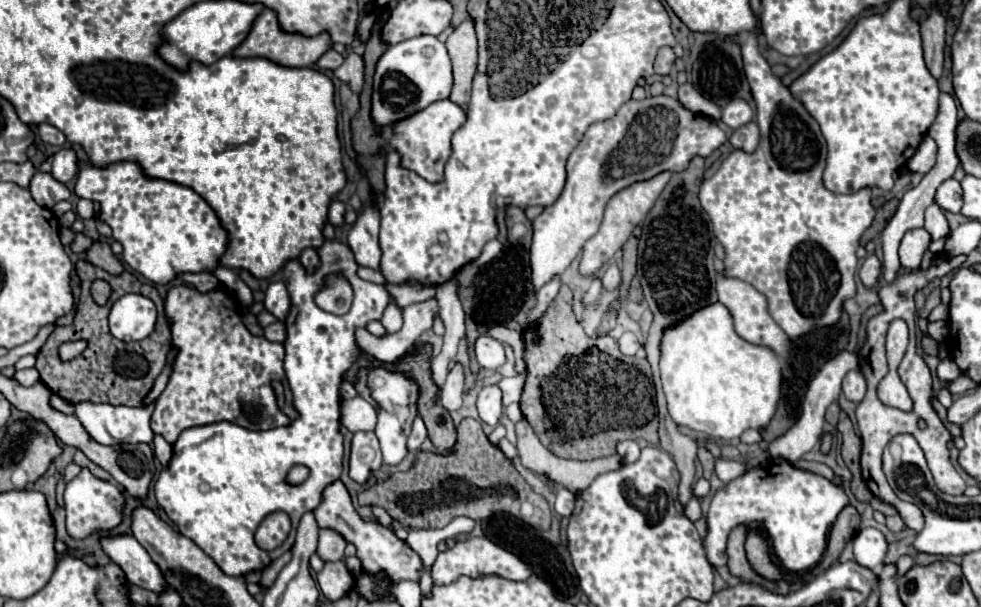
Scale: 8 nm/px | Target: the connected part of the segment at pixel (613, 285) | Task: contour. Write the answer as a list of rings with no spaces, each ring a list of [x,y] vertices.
[[[610,265],[602,277],[602,285],[606,291],[616,291],[620,285],[620,271],[616,265]]]

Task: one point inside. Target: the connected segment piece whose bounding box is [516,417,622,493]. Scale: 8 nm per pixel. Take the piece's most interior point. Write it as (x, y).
(576, 475)

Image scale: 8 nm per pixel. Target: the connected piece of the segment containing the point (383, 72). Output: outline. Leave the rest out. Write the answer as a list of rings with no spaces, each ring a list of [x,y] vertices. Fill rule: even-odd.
[[[420,35],[402,43],[390,45],[380,57],[374,73],[372,93],[372,117],[382,129],[388,129],[392,121],[404,119],[438,99],[448,99],[452,89],[452,67],[444,43],[434,35]]]

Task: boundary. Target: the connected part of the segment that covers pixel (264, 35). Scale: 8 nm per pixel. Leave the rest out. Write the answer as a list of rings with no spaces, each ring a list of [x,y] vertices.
[[[264,9],[256,17],[248,37],[232,51],[232,55],[234,57],[264,57],[264,59],[270,59],[282,67],[312,67],[326,49],[330,49],[330,37],[326,33],[316,35],[316,37],[302,37],[302,35],[284,33],[278,25],[276,13],[270,9]]]

